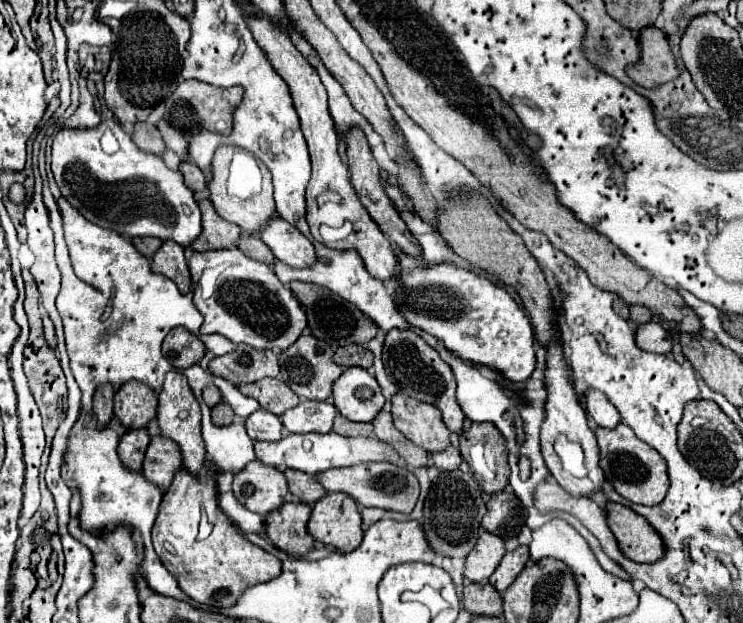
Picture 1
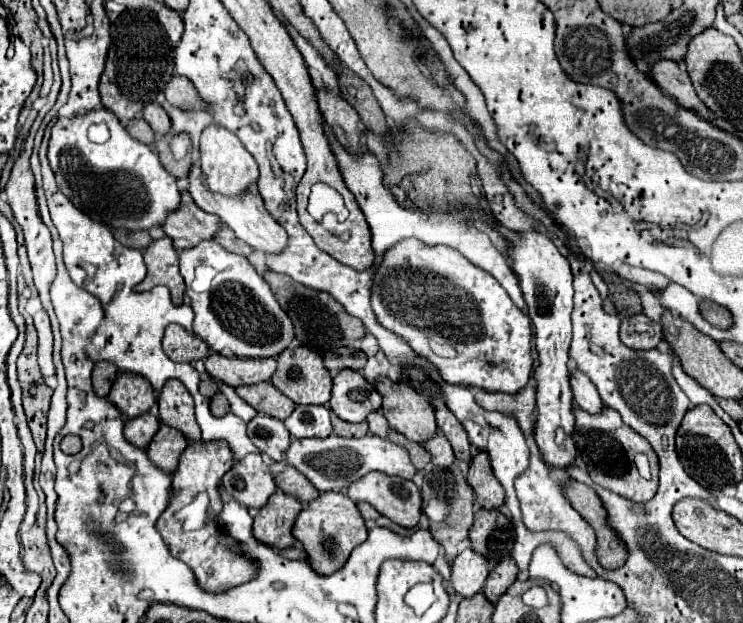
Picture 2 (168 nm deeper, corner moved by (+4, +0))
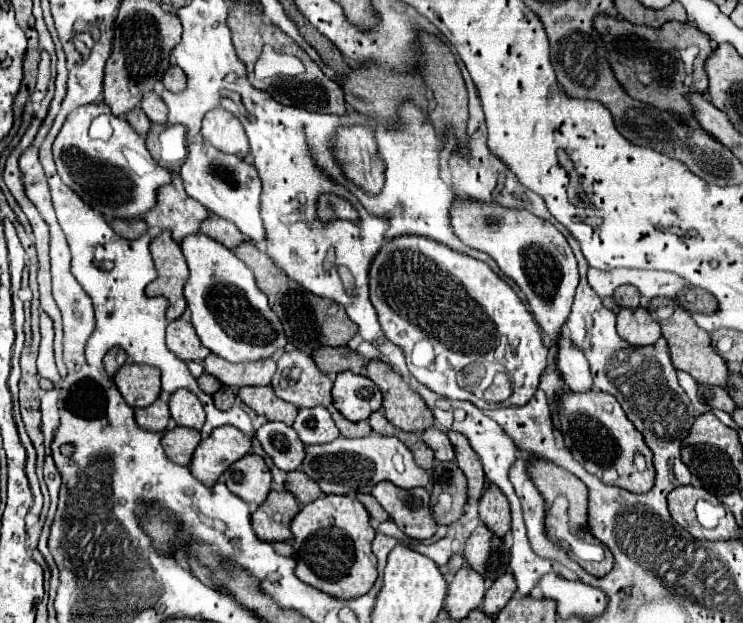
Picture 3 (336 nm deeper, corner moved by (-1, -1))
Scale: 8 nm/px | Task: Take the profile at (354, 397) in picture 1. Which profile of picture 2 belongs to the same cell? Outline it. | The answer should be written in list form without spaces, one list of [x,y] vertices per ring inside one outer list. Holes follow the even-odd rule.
[[[340,370],[334,378],[330,408],[346,422],[362,422],[366,416],[382,406],[380,394],[368,386],[364,376],[356,370]]]

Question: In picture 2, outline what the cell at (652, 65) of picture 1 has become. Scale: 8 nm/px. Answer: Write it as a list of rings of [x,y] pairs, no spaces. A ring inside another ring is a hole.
[[[672,60],[654,62],[650,68],[650,76],[664,92],[668,92],[672,98],[676,98],[682,106],[692,108],[706,120],[714,120],[714,114],[710,114],[710,110],[696,96],[694,86],[688,78],[688,72],[684,68],[680,68],[676,62],[672,62]]]

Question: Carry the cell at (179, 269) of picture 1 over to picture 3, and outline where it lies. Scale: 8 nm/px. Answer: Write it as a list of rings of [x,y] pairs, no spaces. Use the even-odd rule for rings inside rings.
[[[161,231],[161,235],[151,241],[151,255],[159,275],[153,283],[147,285],[145,293],[149,297],[165,297],[169,301],[167,319],[173,321],[181,317],[187,307],[183,297],[183,285],[187,281],[189,269],[179,243],[173,241],[169,231]]]

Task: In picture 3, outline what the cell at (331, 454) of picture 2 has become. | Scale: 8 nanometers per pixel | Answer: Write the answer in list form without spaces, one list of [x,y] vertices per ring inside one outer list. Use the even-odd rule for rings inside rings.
[[[371,433],[361,439],[339,437],[325,445],[307,445],[305,461],[301,469],[321,487],[323,493],[349,495],[349,493],[371,493],[373,485],[391,481],[401,489],[427,487],[429,475],[425,469],[415,465],[411,451],[397,437],[381,437]]]

